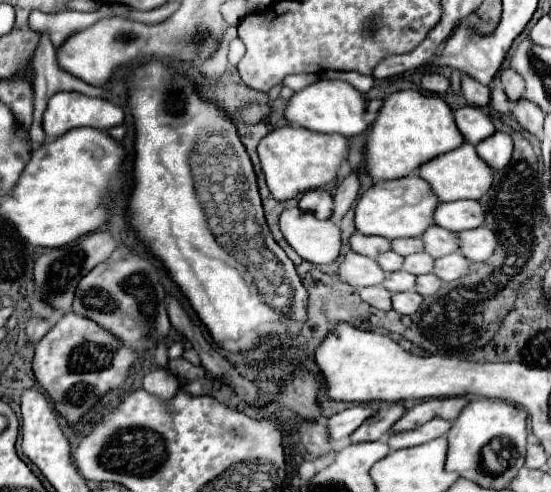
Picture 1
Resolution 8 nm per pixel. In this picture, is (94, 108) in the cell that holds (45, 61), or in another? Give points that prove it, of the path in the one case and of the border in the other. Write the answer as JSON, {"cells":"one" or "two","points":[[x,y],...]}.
{"cells":"two","points":[[48,140],[42,128],[42,116],[49,99],[55,93],[68,91],[93,97],[105,97]]}

